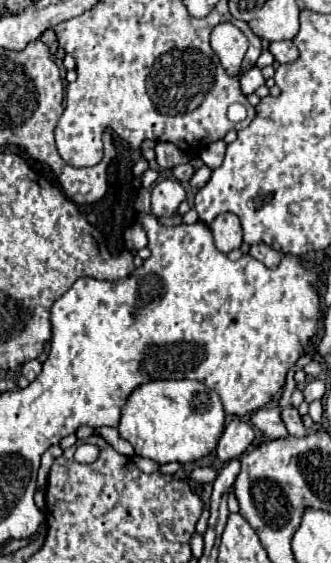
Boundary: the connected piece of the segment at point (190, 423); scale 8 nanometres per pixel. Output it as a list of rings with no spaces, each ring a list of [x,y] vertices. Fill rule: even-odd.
[[[155,380],[137,386],[119,420],[119,434],[135,448],[135,454],[159,464],[193,462],[207,456],[225,428],[225,412],[215,390],[197,380]]]

